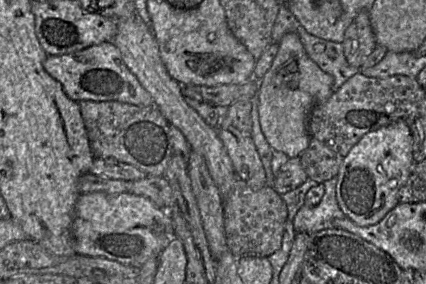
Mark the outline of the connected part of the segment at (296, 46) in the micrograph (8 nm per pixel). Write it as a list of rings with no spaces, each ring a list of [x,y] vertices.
[[[295,32],[285,34],[279,42],[278,52],[266,74],[259,80],[257,108],[260,128],[270,147],[283,152],[288,158],[299,157],[309,146],[311,136],[307,129],[311,110],[319,103],[327,100],[334,92],[334,78],[325,73],[308,56],[300,37]]]

